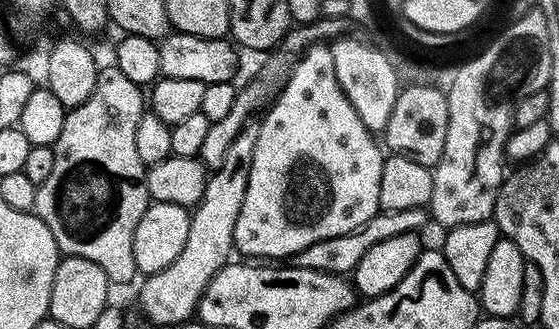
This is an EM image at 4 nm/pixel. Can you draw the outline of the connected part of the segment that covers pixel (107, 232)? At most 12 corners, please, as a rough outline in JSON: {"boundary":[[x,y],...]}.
{"boundary":[[103,66],[33,214],[63,256],[139,274],[144,91]]}

